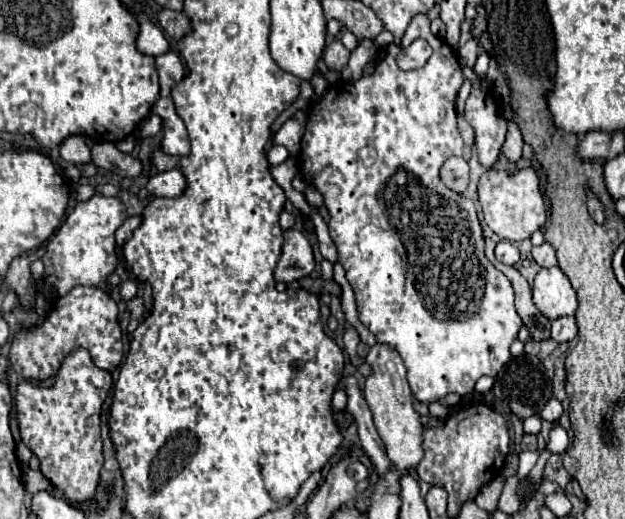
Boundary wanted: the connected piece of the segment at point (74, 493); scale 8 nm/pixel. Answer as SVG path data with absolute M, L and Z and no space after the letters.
M86 349L70 353L52 387L20 383L16 395L18 427L24 445L38 457L44 477L58 487L72 503L92 499L100 479L102 437L100 407L112 387L112 373L96 367Z

